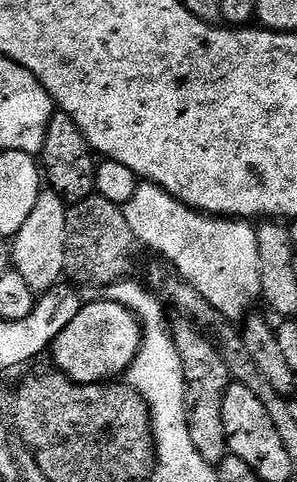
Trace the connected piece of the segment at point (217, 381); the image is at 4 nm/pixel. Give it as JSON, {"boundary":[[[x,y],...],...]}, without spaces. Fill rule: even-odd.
{"boundary":[[[181,321],[171,328],[172,340],[176,343],[178,353],[184,362],[183,407],[186,409],[186,423],[193,438],[194,447],[203,459],[218,465],[227,455],[225,425],[222,423],[222,401],[230,382],[226,361],[219,346],[207,339],[205,332],[193,322]]]}

